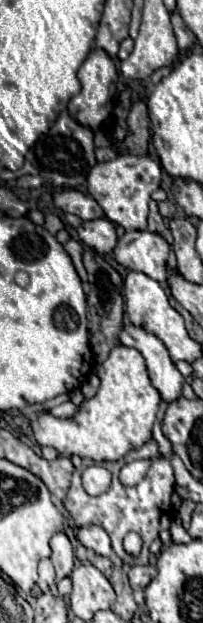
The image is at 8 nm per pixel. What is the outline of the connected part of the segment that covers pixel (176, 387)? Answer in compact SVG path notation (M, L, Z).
M124 322L118 338L124 346L132 346L142 352L150 380L154 388L160 392L162 400L172 402L182 394L184 378L172 364L168 350L164 342L160 342L160 338L156 338L152 332L144 330L142 326L134 326L130 322Z

